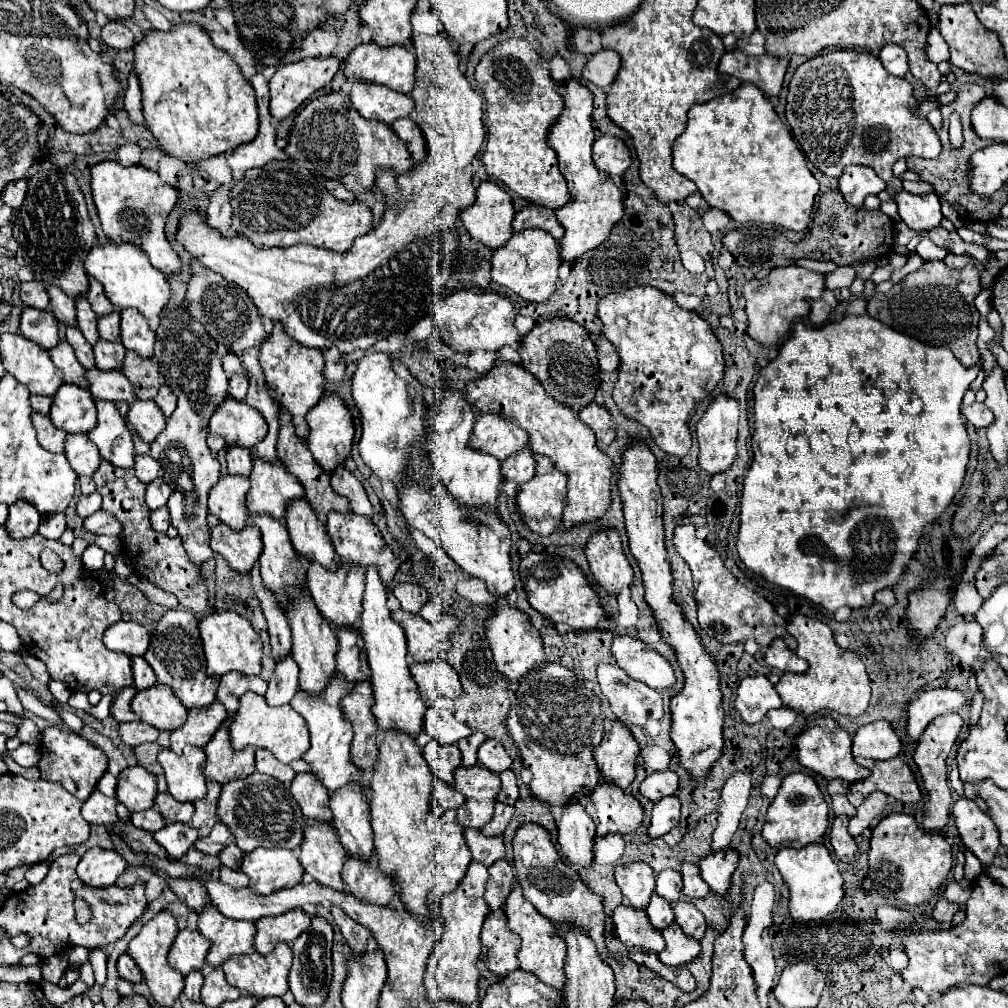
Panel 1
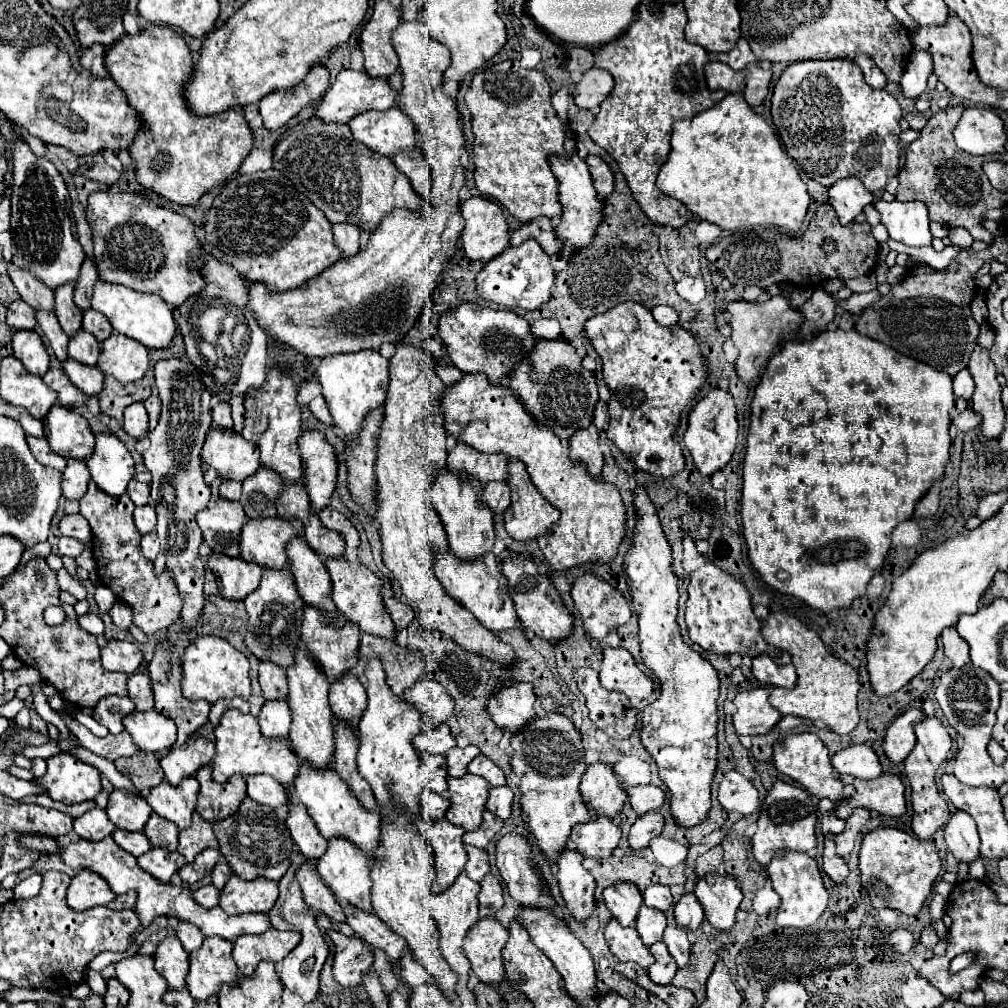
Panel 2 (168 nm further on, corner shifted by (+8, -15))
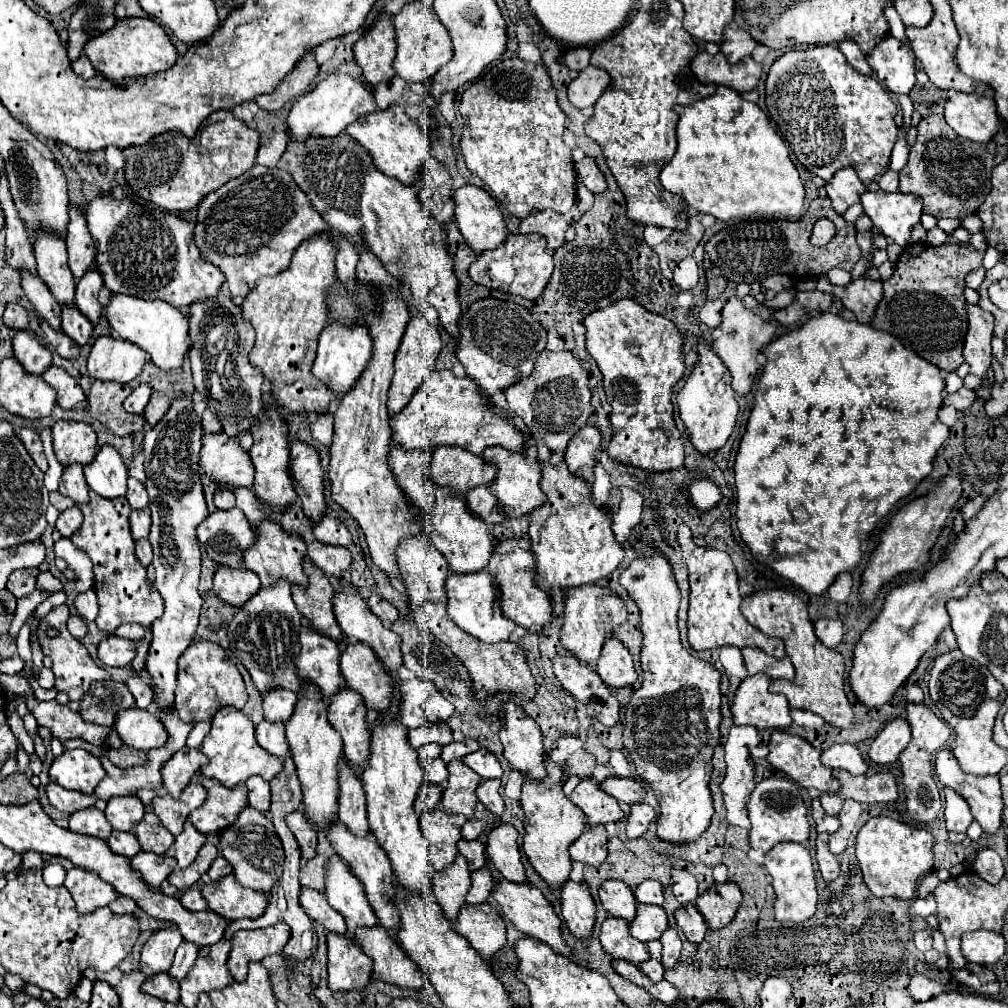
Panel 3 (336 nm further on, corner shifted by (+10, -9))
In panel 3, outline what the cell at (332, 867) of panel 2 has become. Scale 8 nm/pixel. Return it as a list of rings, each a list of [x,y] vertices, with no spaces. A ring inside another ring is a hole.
[[[337,853],[327,857],[325,895],[329,905],[345,917],[349,937],[353,937],[355,929],[361,925],[371,927],[379,923],[361,881],[353,875],[349,865],[345,865],[341,857],[337,857]]]

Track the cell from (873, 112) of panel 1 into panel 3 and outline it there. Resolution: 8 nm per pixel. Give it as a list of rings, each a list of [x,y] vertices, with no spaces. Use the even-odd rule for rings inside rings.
[[[825,45],[781,55],[769,69],[765,81],[765,103],[773,123],[795,153],[797,161],[821,179],[831,181],[841,167],[853,167],[859,179],[867,183],[889,167],[889,157],[897,139],[897,125],[893,121],[897,115],[897,105],[889,97],[889,91],[875,77],[857,73],[845,61],[841,49]]]

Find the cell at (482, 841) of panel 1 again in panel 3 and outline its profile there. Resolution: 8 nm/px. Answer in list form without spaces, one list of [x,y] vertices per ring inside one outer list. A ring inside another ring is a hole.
[[[461,839],[457,843],[459,847],[459,853],[465,855],[467,863],[469,863],[469,869],[475,871],[475,869],[481,869],[487,865],[487,857],[485,857],[485,849],[479,841],[467,841],[467,839]]]

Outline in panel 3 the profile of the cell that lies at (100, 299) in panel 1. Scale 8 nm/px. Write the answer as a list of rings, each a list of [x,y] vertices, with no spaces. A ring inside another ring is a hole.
[[[77,207],[69,209],[67,225],[67,251],[69,251],[69,269],[75,279],[81,279],[95,261],[95,243],[87,231],[87,221]]]

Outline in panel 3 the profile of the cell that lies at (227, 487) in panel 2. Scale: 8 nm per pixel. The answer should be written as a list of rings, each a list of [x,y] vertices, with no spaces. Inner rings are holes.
[[[217,487],[217,491],[215,491],[215,507],[217,507],[217,509],[231,509],[231,507],[235,507],[233,489]]]

